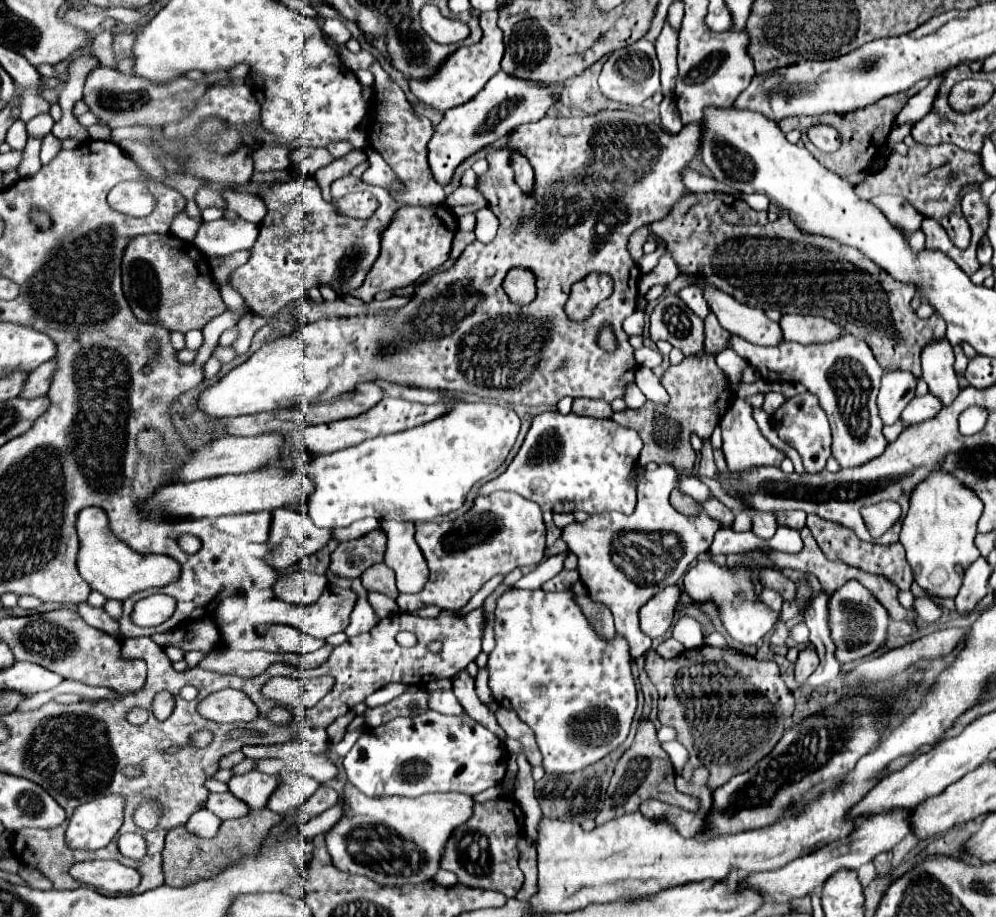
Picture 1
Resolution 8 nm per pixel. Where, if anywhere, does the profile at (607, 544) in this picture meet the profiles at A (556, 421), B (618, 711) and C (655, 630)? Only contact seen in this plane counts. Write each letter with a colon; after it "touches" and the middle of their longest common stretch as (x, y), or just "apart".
A: touches (622, 512)
B: touches (628, 643)
C: touches (644, 604)

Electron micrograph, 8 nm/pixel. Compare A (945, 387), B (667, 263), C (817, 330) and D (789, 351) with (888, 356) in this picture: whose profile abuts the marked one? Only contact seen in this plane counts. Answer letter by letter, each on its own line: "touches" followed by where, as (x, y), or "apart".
A: touches (922, 351)
B: touches (670, 252)
C: touches (818, 316)
D: touches (868, 346)

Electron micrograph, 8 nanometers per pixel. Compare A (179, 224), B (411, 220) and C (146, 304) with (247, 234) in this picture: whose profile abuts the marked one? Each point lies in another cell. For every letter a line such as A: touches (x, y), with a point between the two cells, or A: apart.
A: touches (196, 231)
B: apart
C: touches (198, 247)

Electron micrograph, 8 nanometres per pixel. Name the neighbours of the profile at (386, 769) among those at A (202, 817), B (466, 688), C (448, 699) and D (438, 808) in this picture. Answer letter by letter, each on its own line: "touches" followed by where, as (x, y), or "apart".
A: apart
B: touches (483, 726)
C: touches (445, 713)
D: touches (406, 796)

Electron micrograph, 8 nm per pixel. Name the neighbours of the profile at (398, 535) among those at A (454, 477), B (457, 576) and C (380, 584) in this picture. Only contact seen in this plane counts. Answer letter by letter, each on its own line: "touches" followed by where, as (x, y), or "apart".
A: touches (406, 520)
B: touches (425, 561)
C: touches (393, 575)

